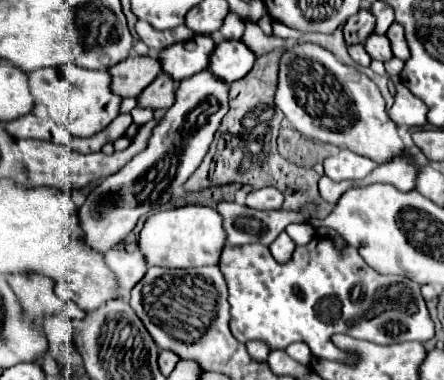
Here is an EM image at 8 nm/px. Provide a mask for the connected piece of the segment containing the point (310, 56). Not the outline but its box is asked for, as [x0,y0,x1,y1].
[276,42,404,164]

